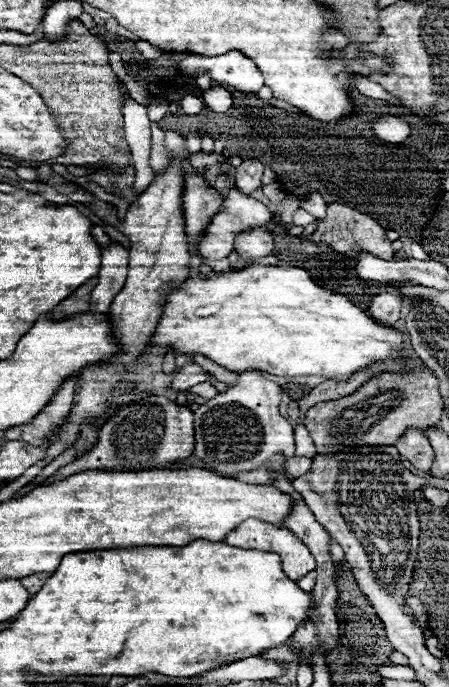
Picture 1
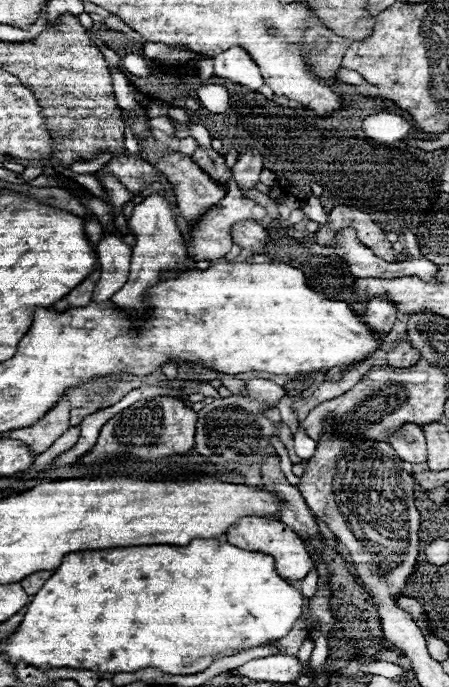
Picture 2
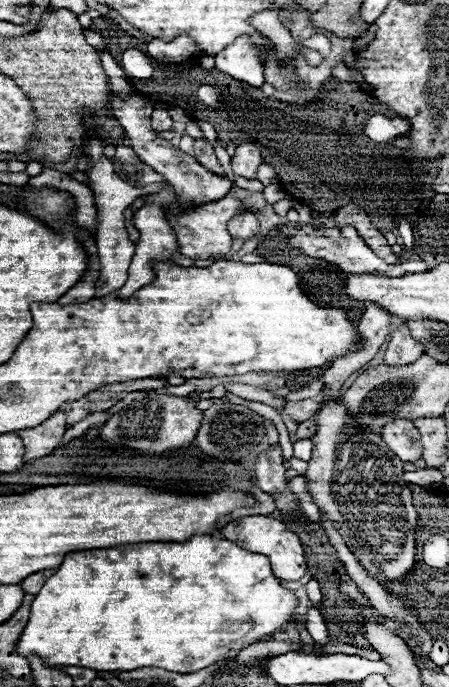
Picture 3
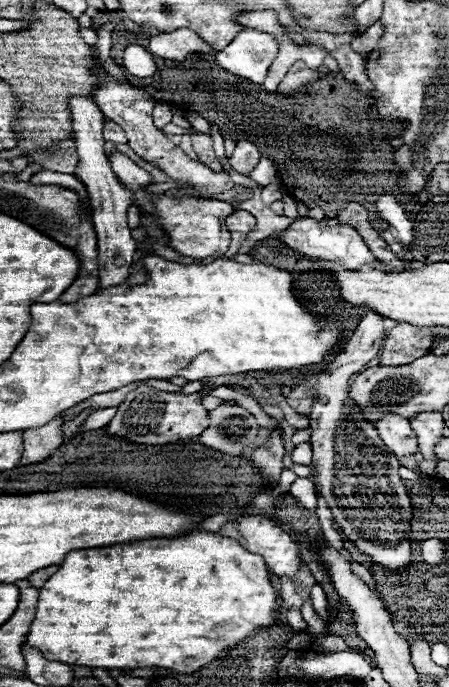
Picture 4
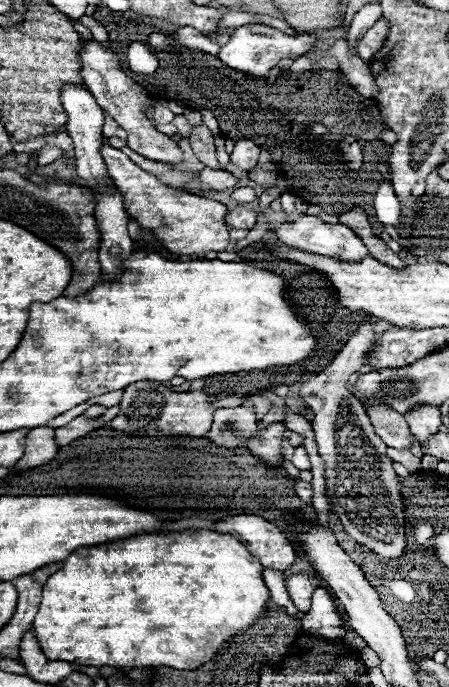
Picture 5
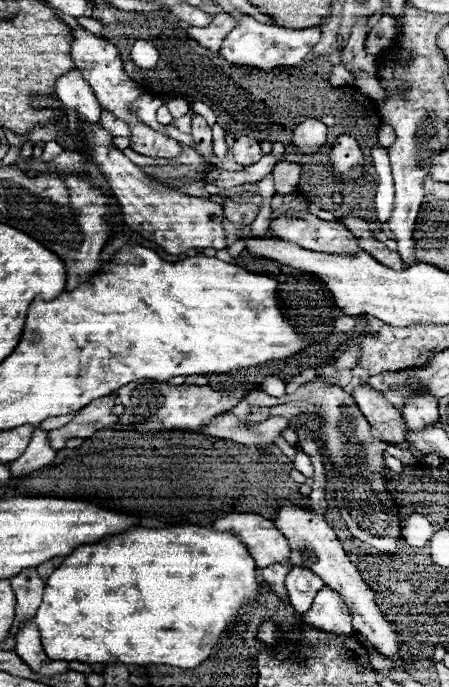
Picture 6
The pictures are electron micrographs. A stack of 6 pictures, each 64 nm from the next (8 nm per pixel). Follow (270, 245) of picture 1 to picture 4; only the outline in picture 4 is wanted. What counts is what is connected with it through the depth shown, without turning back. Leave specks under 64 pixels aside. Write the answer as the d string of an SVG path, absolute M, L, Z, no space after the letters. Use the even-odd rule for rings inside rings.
M236 210L232 216L228 216L226 226L230 232L250 232L256 226L256 218L246 210Z

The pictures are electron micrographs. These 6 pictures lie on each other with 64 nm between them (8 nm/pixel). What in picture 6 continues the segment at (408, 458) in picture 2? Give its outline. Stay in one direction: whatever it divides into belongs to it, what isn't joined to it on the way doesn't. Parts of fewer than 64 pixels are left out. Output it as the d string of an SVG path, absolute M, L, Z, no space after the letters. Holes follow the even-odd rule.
M360 382L358 386L354 386L352 396L360 408L360 412L366 416L366 420L370 422L370 426L374 426L378 432L382 432L382 436L386 438L388 444L396 444L396 442L404 442L404 420L402 414L392 408L392 404L388 404L388 400L384 400L384 396L380 396L380 392L368 388L368 384Z

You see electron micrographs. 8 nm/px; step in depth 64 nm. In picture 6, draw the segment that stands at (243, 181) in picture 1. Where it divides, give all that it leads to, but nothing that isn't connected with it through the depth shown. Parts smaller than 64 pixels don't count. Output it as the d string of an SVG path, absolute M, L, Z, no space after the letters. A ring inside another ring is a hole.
M250 136L236 138L236 142L232 146L232 154L234 154L234 160L242 166L250 166L262 158L262 150L260 150L258 140L254 140Z

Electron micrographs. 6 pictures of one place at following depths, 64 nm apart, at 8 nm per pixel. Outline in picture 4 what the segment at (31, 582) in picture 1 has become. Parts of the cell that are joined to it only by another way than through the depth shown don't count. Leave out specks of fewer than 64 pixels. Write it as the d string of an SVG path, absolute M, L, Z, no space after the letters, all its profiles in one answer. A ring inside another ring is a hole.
M48 566L48 568L42 568L42 570L38 570L38 572L34 572L28 580L32 582L32 586L34 588L42 588L44 586L44 582L54 574L58 570L58 566Z

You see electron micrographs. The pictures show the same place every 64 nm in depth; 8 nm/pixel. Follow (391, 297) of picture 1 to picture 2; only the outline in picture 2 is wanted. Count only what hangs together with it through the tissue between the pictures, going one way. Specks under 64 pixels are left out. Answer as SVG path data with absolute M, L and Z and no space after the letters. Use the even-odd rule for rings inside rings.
M374 298L368 302L366 314L362 316L364 324L368 324L368 328L372 328L374 332L380 332L380 336L386 336L396 320L396 306L384 298Z

